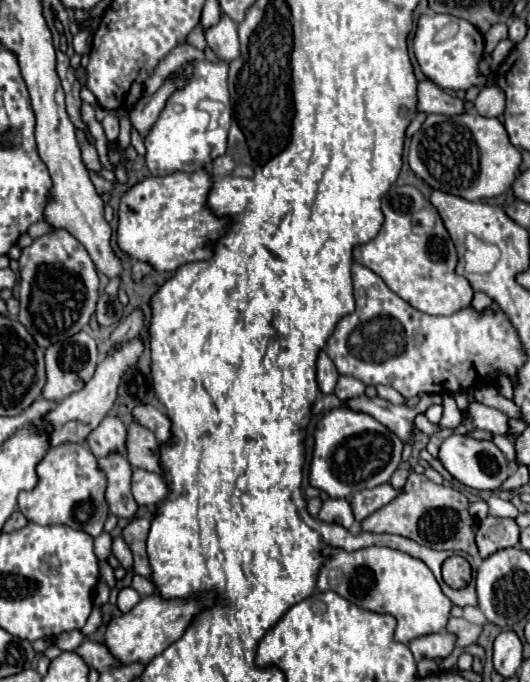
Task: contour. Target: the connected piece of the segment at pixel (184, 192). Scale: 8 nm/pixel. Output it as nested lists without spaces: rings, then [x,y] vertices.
[[[206,170],[198,172],[176,172],[170,176],[150,176],[142,182],[134,184],[124,192],[118,206],[118,230],[116,230],[116,244],[122,252],[132,256],[134,260],[150,264],[158,272],[174,272],[180,264],[208,260],[212,250],[208,248],[226,232],[226,220],[218,220],[212,216],[210,208],[206,206],[206,198],[210,192],[212,180]]]

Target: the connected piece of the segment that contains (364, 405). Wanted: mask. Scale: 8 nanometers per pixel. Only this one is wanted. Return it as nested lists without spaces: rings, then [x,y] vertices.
[[[366,394],[360,398],[352,398],[346,400],[346,406],[352,410],[360,410],[360,412],[368,412],[370,416],[374,416],[378,422],[382,422],[384,426],[388,426],[400,440],[414,444],[414,418],[418,414],[424,414],[432,404],[442,404],[442,396],[440,394],[422,394],[422,398],[418,400],[416,406],[394,406],[384,398],[368,398]]]

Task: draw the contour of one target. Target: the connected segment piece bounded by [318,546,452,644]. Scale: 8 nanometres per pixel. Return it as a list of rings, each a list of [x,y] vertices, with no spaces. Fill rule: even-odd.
[[[370,546],[354,552],[324,548],[324,554],[328,560],[318,576],[320,592],[332,590],[364,610],[394,616],[398,622],[394,638],[402,644],[408,644],[418,636],[444,632],[452,602],[422,560],[388,546]]]

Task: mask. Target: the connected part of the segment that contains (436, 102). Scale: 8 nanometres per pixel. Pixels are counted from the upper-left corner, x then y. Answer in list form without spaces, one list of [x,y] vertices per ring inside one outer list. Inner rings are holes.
[[[430,80],[418,82],[418,110],[426,114],[462,114],[466,112],[464,100],[444,92]]]

